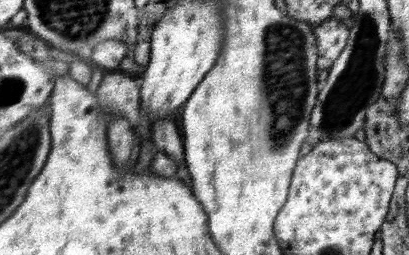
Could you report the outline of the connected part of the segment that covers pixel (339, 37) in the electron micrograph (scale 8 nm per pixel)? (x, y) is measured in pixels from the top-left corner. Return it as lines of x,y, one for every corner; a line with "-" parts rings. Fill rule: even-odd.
330,18
320,25
309,24
312,38
319,42
319,50
323,50
323,58
319,58
319,70
327,70
333,66
346,45
350,28
337,18

